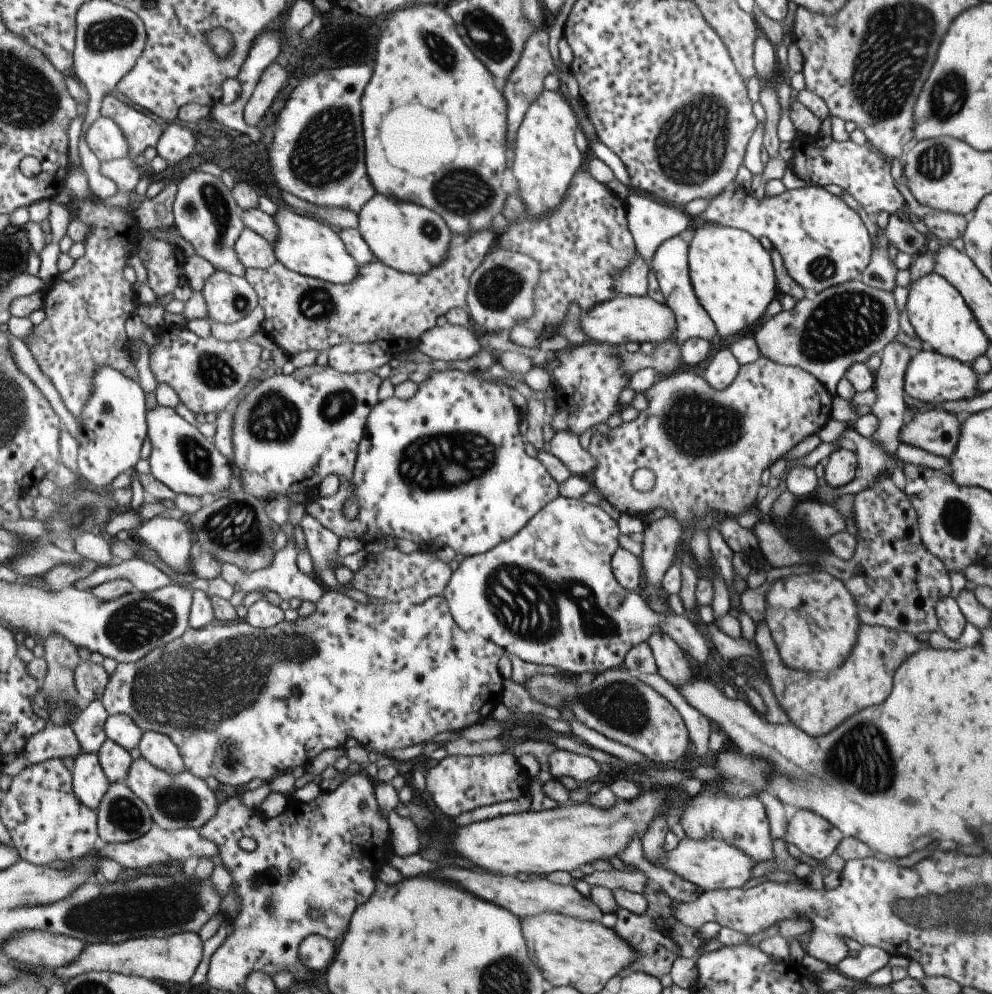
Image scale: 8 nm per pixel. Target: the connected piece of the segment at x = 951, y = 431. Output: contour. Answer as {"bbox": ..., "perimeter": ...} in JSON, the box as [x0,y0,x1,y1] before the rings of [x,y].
{"bbox":[898,407,960,459],"perimeter":[[[923,407],[909,422],[902,423],[898,442],[948,459],[957,446],[960,428],[955,414],[940,407]]]}

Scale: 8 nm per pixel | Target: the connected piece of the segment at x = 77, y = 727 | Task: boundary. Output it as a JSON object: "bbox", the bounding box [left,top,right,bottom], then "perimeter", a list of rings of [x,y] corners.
{"bbox":[70,700,108,753],"perimeter":[[[100,700],[83,705],[81,712],[70,725],[81,752],[96,753],[99,750],[106,739],[103,724],[108,715]]]}

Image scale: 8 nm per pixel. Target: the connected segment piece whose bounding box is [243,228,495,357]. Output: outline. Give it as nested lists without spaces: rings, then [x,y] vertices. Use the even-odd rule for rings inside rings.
[[[485,228],[485,230],[477,230],[477,232],[471,232],[469,236],[463,236],[463,234],[449,234],[449,252],[445,256],[445,260],[437,266],[433,266],[427,274],[409,274],[409,272],[399,272],[389,268],[386,264],[379,262],[379,260],[374,259],[373,262],[369,264],[363,264],[363,266],[357,266],[357,276],[353,276],[351,282],[347,284],[333,284],[319,280],[313,277],[303,276],[297,274],[296,272],[291,272],[287,270],[281,262],[274,262],[271,266],[268,266],[264,269],[254,269],[246,268],[245,274],[243,274],[244,279],[247,281],[247,284],[255,291],[257,302],[259,306],[263,309],[264,320],[262,322],[262,332],[267,334],[267,336],[275,342],[275,344],[281,348],[287,355],[292,357],[299,356],[301,352],[305,350],[315,350],[319,352],[320,350],[328,350],[332,346],[341,344],[341,343],[353,343],[353,344],[378,344],[379,348],[383,352],[386,352],[388,355],[396,355],[401,352],[409,352],[414,349],[418,344],[418,339],[425,331],[429,330],[435,325],[435,320],[439,316],[443,316],[448,310],[452,308],[465,308],[466,306],[466,292],[468,287],[468,280],[471,276],[471,273],[477,268],[478,264],[481,264],[481,260],[488,253],[488,251],[493,248],[493,243],[495,240],[495,234],[491,232],[491,228]]]

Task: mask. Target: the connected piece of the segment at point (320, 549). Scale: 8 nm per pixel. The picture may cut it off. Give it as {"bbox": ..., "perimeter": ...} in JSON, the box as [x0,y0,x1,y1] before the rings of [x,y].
{"bbox":[299,513,343,591],"perimeter":[[[303,513],[299,522],[312,564],[311,575],[325,590],[342,591],[343,587],[335,579],[335,568],[341,562],[337,555],[339,539],[309,514]]]}

